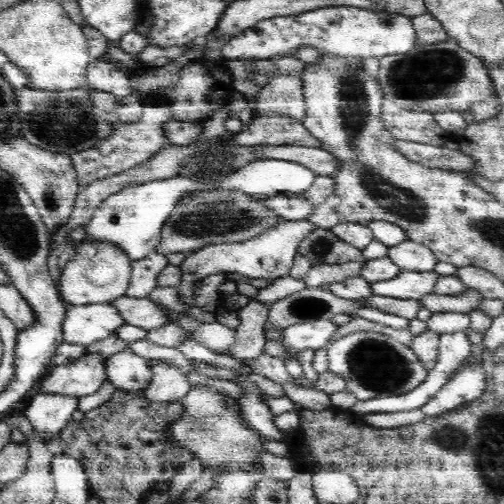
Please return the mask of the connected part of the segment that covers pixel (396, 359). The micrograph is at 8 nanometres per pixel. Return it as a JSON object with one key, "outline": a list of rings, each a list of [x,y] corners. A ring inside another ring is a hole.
{"outline":[[[356,331],[337,336],[328,346],[329,371],[341,376],[346,390],[358,401],[381,396],[400,396],[415,389],[428,374],[411,347],[376,331]]]}

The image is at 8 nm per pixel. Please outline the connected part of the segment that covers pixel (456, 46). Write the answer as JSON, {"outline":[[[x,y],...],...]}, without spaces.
{"outline":[[[449,37],[444,42],[434,44],[418,43],[410,52],[381,56],[378,62],[375,77],[383,90],[383,98],[390,98],[400,108],[431,113],[447,110],[462,112],[474,109],[478,103],[491,101],[498,97],[495,94],[494,84],[482,60],[468,52],[468,50],[463,49],[460,43],[452,37]]]}

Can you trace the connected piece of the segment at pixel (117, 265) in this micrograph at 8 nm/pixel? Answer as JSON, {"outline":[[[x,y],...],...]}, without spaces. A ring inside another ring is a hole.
{"outline":[[[96,240],[82,241],[76,250],[76,256],[66,263],[63,276],[58,280],[59,299],[68,307],[112,302],[126,295],[131,273],[131,260],[116,245]]]}

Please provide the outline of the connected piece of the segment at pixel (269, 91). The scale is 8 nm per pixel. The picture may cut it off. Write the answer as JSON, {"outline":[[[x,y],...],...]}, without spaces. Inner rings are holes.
{"outline":[[[276,75],[257,93],[256,100],[251,101],[254,115],[290,115],[300,123],[305,117],[304,97],[302,96],[302,79],[296,75]]]}

